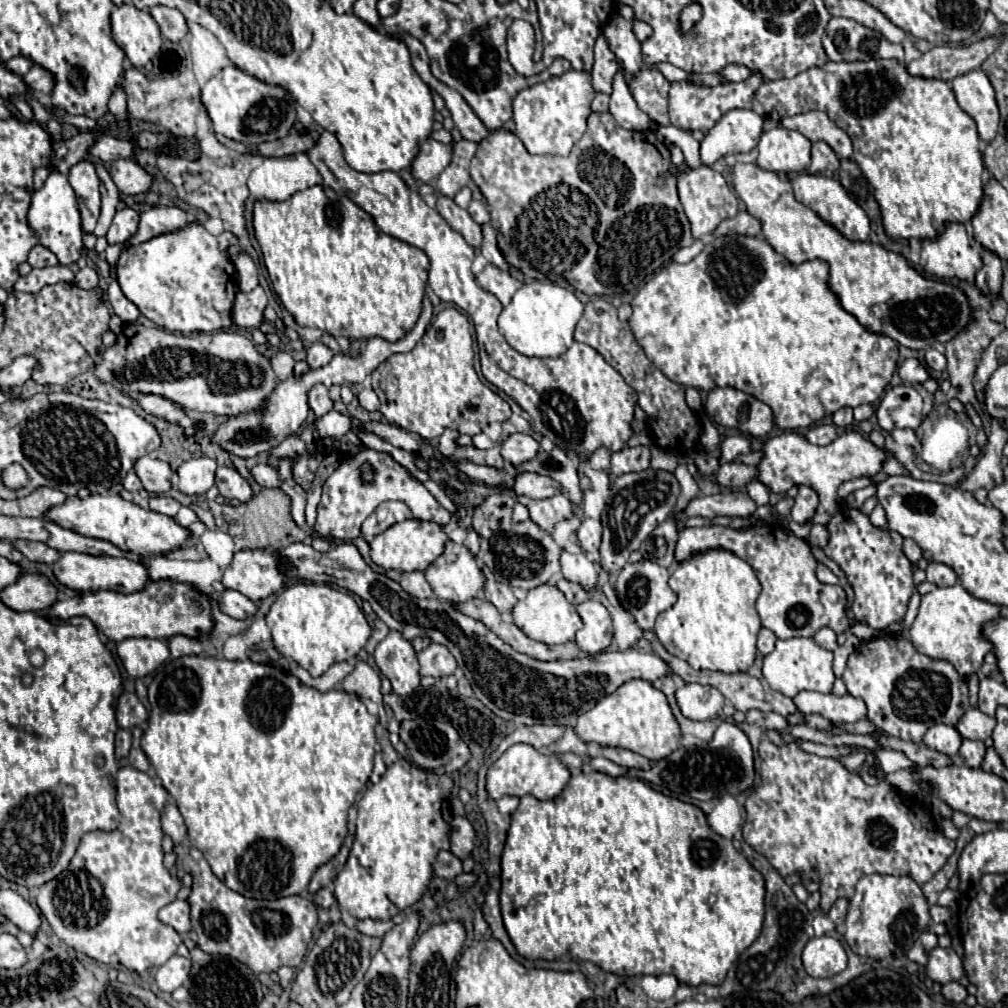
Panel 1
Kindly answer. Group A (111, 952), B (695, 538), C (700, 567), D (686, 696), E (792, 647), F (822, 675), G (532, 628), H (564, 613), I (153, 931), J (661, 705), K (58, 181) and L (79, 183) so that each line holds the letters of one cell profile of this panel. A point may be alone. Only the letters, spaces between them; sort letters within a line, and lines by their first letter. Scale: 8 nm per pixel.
A I
B
C
D
E F
G H
J
K
L

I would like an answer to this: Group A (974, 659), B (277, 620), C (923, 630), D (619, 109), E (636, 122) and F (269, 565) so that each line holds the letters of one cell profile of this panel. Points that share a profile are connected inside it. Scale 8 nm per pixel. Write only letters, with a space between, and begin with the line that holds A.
A C
B
D E
F

